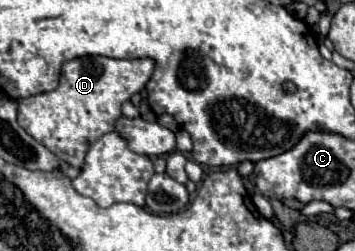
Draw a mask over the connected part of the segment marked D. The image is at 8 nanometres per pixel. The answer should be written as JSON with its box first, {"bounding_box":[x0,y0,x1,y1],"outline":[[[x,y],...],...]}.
{"bounding_box":[18,56,154,168],"outline":[[[84,56],[62,64],[62,80],[54,92],[36,94],[18,102],[20,126],[60,160],[80,168],[88,146],[106,132],[112,132],[122,104],[140,92],[154,72],[154,60],[116,60],[104,56]]]}

